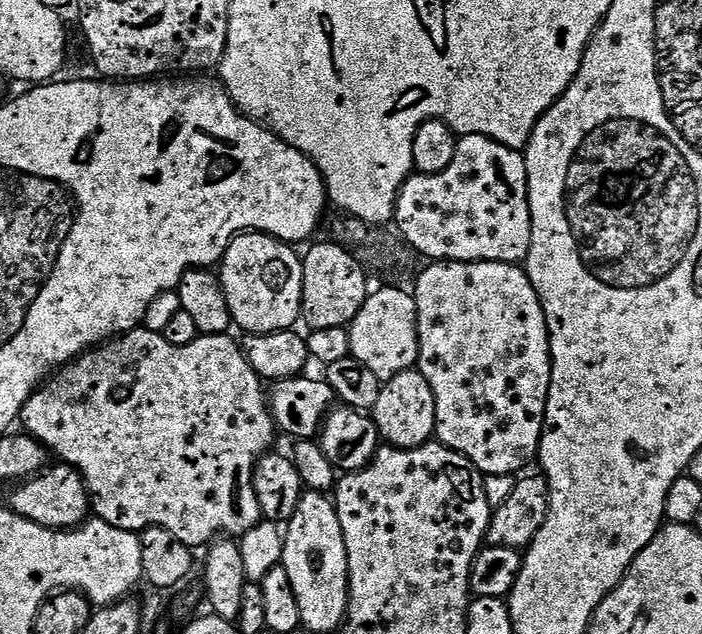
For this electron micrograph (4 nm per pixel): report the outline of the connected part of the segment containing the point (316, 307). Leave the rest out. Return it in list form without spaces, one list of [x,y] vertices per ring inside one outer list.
[[[331,243],[316,244],[302,256],[304,277],[300,315],[303,323],[308,323],[312,330],[348,328],[370,295],[368,276],[364,273],[365,265],[345,245]]]

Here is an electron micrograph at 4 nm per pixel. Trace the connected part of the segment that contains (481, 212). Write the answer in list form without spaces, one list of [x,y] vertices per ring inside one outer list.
[[[461,135],[456,141],[456,153],[454,154],[454,162],[450,162],[450,166],[446,170],[442,170],[433,176],[421,176],[413,174],[404,181],[400,188],[400,197],[396,200],[396,214],[394,224],[400,227],[399,235],[402,237],[405,245],[409,249],[421,252],[427,259],[432,262],[443,262],[445,260],[493,260],[498,263],[519,265],[521,262],[527,261],[528,251],[532,245],[532,215],[530,214],[530,206],[528,205],[528,171],[526,170],[526,162],[523,155],[517,149],[508,148],[504,144],[499,144],[497,140],[492,140],[488,136],[466,136]]]

